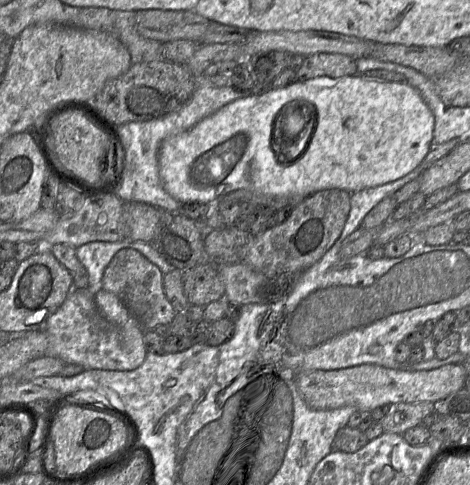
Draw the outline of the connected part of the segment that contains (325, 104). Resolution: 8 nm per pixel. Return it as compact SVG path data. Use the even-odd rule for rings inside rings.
M362 75L345 76L341 78L319 77L307 80L305 82L296 82L287 87L271 90L262 95L249 96L237 99L219 109L214 114L203 119L194 127L184 132L166 138L158 152L159 175L164 189L174 199L180 203L202 203L213 204L219 198L234 192L245 189L253 193L273 197L274 199L293 199L301 202L306 197L319 191L329 189L344 190L349 193L358 192L367 188L380 186L395 181L414 170L426 157L433 143L434 115L419 92L405 82L383 83L365 79ZM295 106L293 112L286 112L287 108ZM286 112L282 120L282 131L286 138L299 136L299 142L302 142L302 151L300 157L294 162L288 164L279 164L276 161L274 152L271 148L272 137L278 142L278 130L275 134L275 121L277 117Z

